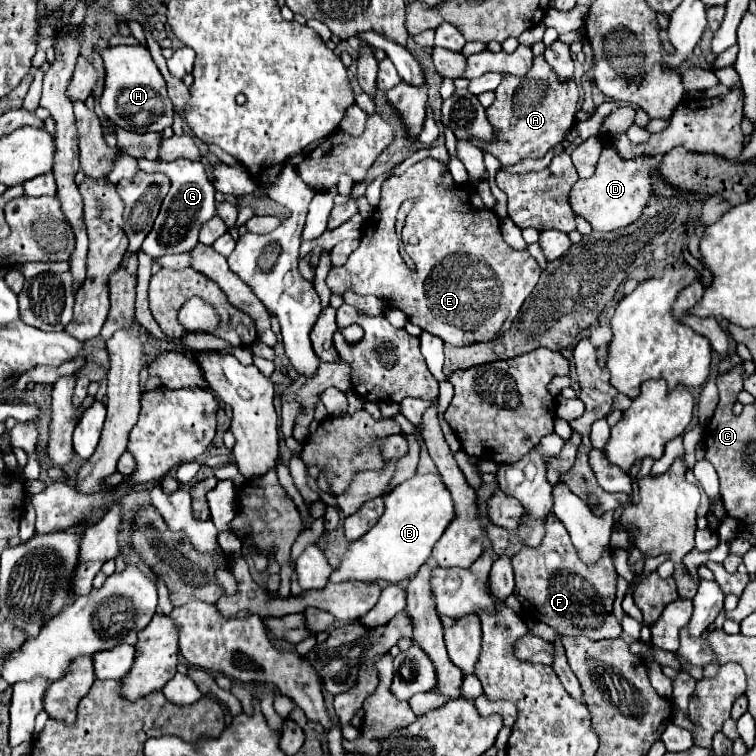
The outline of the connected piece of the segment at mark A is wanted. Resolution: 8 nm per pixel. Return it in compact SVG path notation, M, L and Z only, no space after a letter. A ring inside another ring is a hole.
M535 57L531 71L523 79L505 75L495 95L495 103L487 107L487 119L493 123L493 131L497 131L497 141L477 143L477 147L493 153L505 167L513 167L521 159L541 159L553 145L565 139L565 131L575 123L577 85L573 81L559 83L543 57Z

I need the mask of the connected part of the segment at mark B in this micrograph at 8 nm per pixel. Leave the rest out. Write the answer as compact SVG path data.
M415 475L397 485L385 495L385 513L379 523L361 539L353 541L345 551L331 581L365 581L365 583L399 583L413 577L431 555L433 545L441 539L447 525L453 521L455 509L451 495L441 481L441 475Z

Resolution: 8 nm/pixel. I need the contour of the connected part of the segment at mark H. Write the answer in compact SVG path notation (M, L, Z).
M147 45L109 47L101 51L101 57L105 65L105 87L99 103L107 119L117 123L117 127L135 133L163 131L173 125L173 103L167 97L165 79L153 63Z

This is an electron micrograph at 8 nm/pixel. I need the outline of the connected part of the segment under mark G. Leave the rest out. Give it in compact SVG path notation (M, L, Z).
M145 158L137 160L139 168L146 173L161 172L171 179L171 191L163 199L161 211L155 219L155 225L147 239L143 241L143 251L147 255L161 257L169 253L189 253L197 245L197 235L201 223L215 215L215 189L207 179L205 165L201 161L191 159L175 159L171 163L150 161Z

